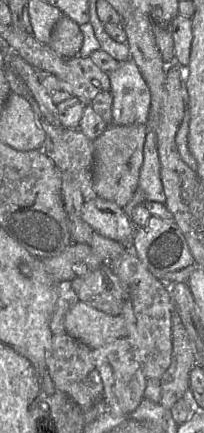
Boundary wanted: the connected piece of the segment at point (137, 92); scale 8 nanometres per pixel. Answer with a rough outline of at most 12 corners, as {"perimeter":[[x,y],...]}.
{"perimeter":[[135,62],[109,72],[112,124],[147,124],[151,94]]}

